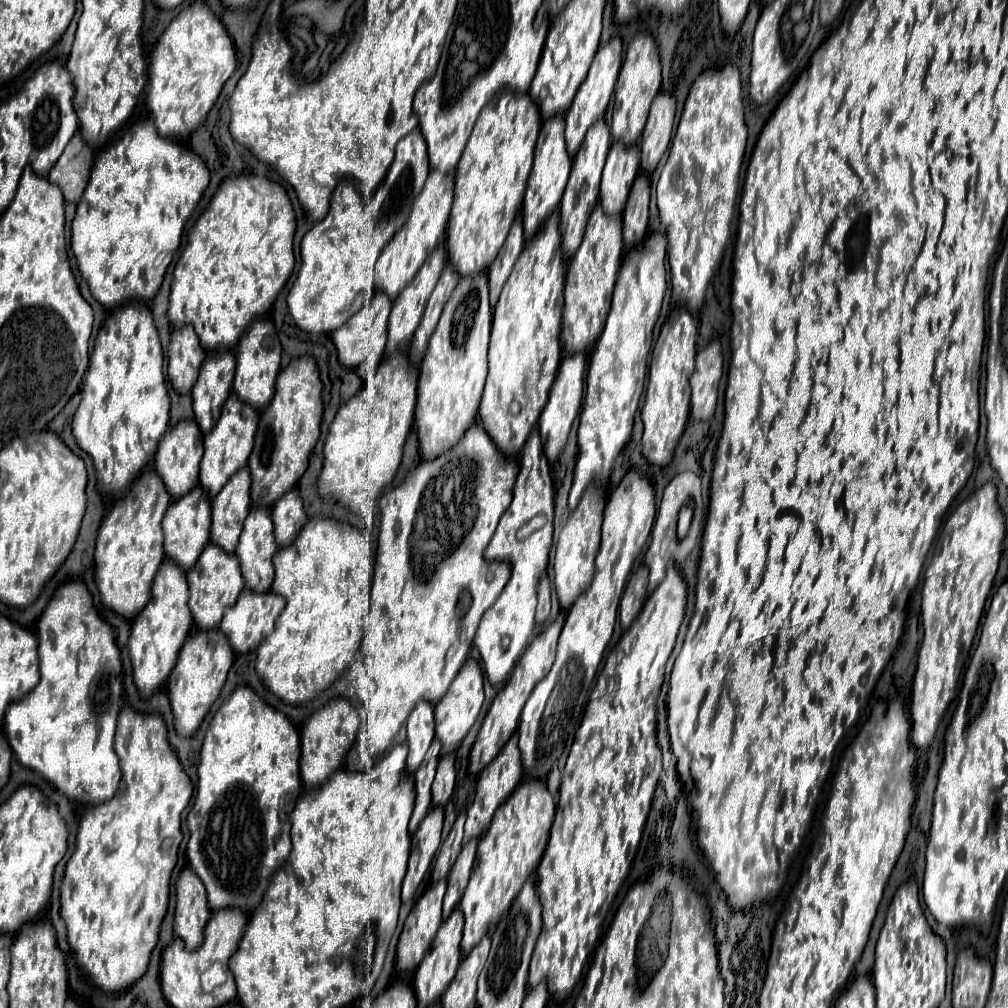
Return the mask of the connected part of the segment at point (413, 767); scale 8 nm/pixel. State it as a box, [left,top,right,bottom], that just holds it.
[405,702,435,776]

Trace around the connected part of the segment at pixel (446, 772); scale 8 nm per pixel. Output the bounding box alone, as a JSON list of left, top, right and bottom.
[433,754,455,806]

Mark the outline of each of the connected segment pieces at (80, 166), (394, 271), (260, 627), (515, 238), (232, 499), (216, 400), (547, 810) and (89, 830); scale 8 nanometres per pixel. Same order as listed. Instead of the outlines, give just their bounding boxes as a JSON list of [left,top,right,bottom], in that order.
[[47,132,93,202],[375,170,453,300],[219,590,285,654],[489,216,525,308],[211,470,249,552],[191,352,235,434],[459,782,555,956],[61,708,193,994]]

